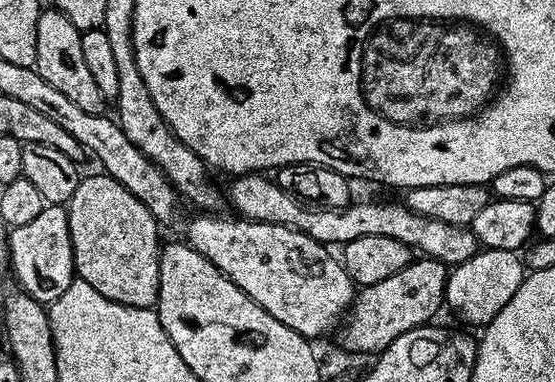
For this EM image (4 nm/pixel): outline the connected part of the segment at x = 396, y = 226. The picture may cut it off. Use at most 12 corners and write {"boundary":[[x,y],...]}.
{"boundary":[[263,172],[230,179],[236,215],[335,248],[393,236],[449,268],[481,250],[468,227],[402,201],[304,204]]}

